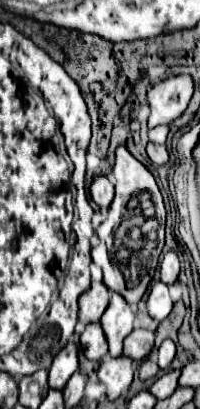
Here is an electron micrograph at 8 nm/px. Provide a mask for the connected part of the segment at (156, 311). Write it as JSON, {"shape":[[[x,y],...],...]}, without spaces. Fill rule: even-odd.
{"shape":[[[155,281],[151,285],[149,297],[147,297],[149,317],[159,323],[171,313],[171,307],[173,307],[173,301],[171,301],[171,295],[169,295],[169,287],[165,287],[161,281]]]}

